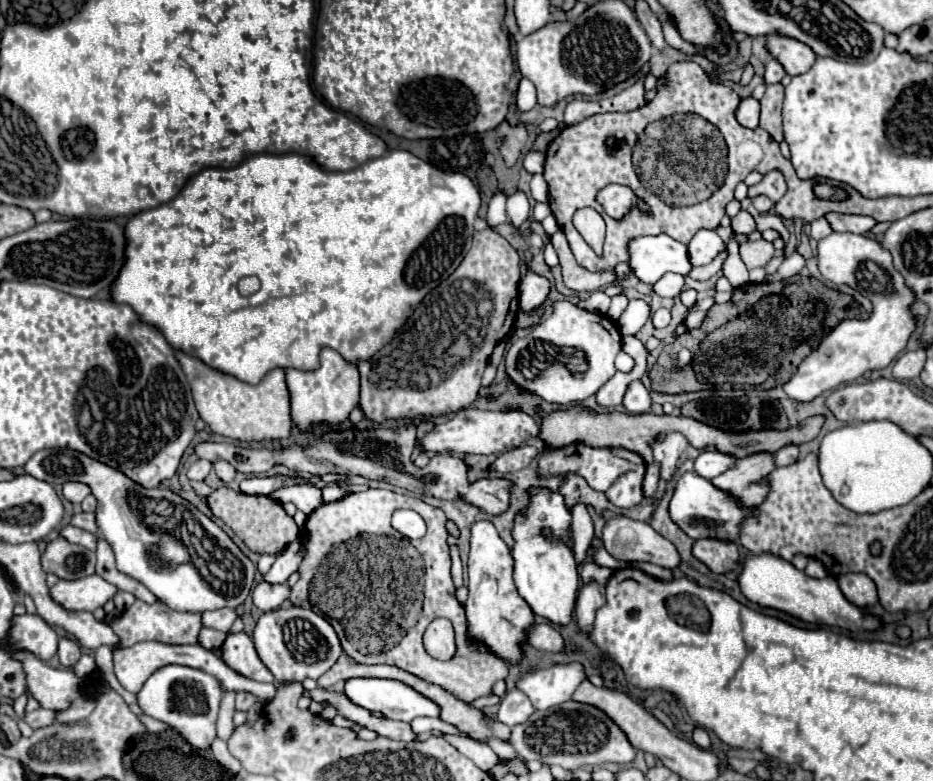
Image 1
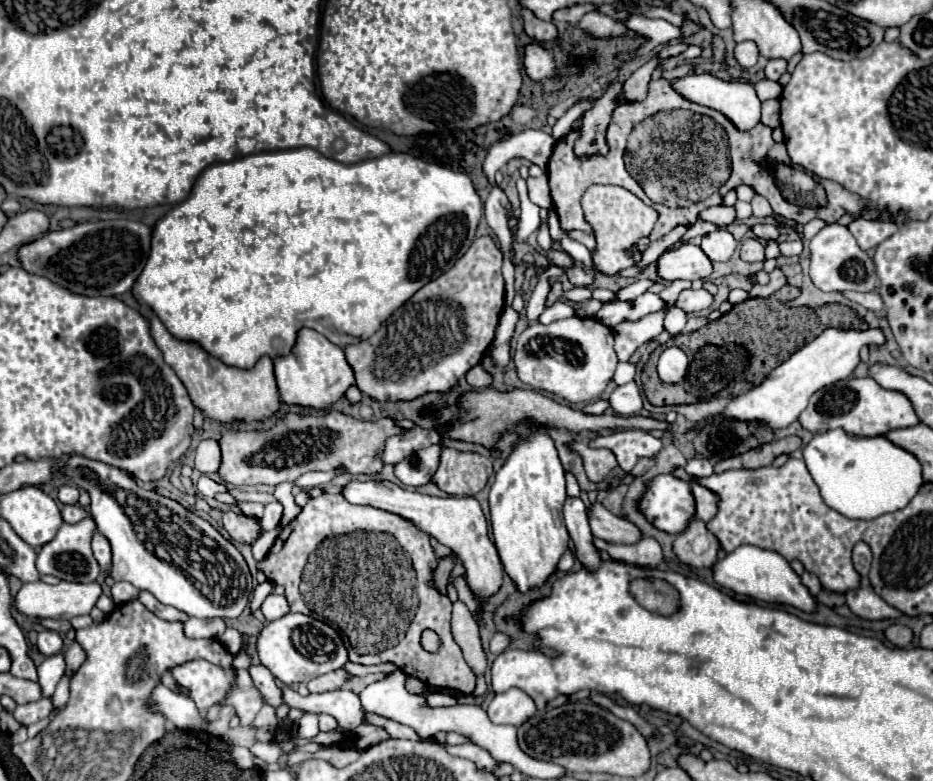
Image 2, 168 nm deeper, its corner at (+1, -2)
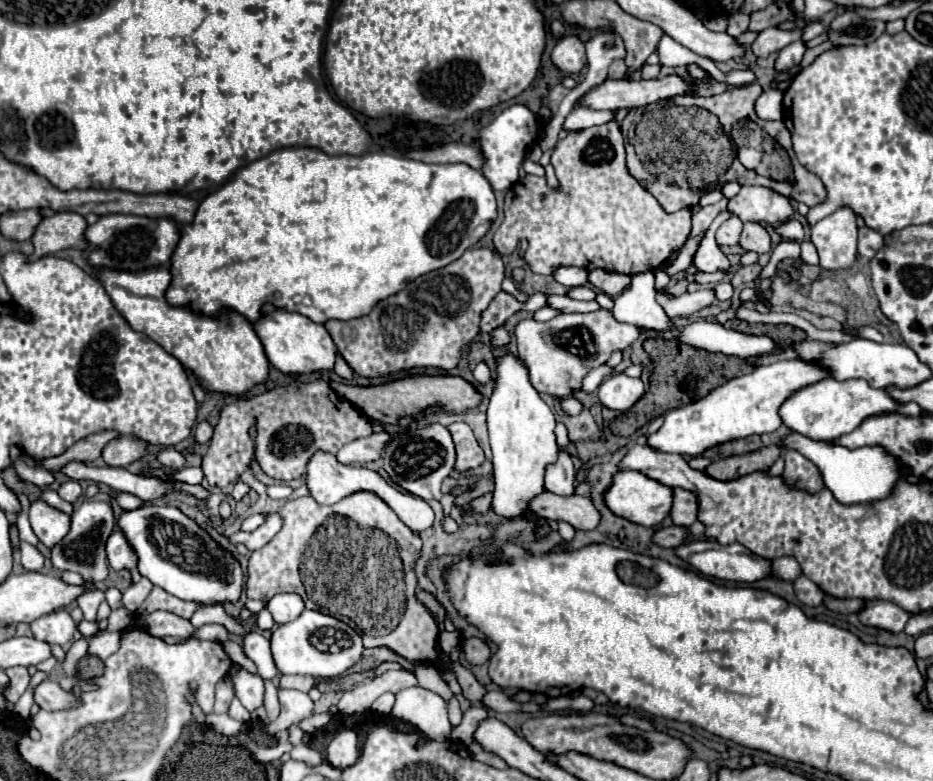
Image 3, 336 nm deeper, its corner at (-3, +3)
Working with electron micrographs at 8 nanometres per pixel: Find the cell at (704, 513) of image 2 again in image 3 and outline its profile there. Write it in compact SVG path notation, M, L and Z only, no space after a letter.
M672 488L672 492L674 492L674 500L672 500L672 508L670 508L672 522L676 526L686 526L686 528L692 526L698 516L696 496L682 488Z

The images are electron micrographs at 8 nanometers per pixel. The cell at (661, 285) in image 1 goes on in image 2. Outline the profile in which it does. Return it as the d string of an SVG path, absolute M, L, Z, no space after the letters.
M684 289L680 291L678 301L676 301L676 305L684 311L702 311L702 309L708 309L710 303L712 303L712 295L704 289L698 289L698 291Z

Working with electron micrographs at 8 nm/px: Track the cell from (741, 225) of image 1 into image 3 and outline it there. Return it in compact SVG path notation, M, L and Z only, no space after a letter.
M790 218L790 220L786 220L784 224L776 226L776 232L778 232L782 238L796 240L796 242L800 242L800 240L804 238L804 228L802 228L802 224L800 224L798 220L794 220L794 218Z

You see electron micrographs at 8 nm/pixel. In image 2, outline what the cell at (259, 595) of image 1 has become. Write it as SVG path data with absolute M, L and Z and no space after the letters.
M268 595L260 609L262 609L262 613L268 621L274 621L274 619L278 619L278 617L282 617L290 611L288 601L286 601L284 595Z

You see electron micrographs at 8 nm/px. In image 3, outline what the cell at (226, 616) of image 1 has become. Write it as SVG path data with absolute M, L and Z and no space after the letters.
M152 612L146 618L146 632L150 632L152 636L180 636L180 638L188 638L194 632L194 626L190 624L190 620L180 618L172 612Z

